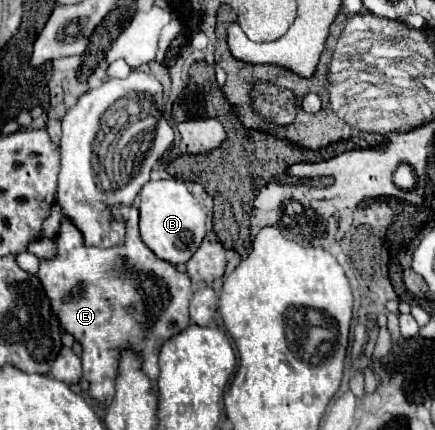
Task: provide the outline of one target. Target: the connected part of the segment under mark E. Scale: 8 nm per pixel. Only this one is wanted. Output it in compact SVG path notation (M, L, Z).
M134 204L110 206L110 218L126 224L124 244L98 248L86 246L76 224L68 216L62 216L60 230L54 238L56 256L40 258L36 272L60 328L72 334L82 346L82 376L90 382L88 396L98 402L100 408L108 408L114 398L120 354L124 350L140 354L140 370L156 384L158 352L166 340L190 326L188 304L194 294L188 274L158 258L140 240L138 208Z

